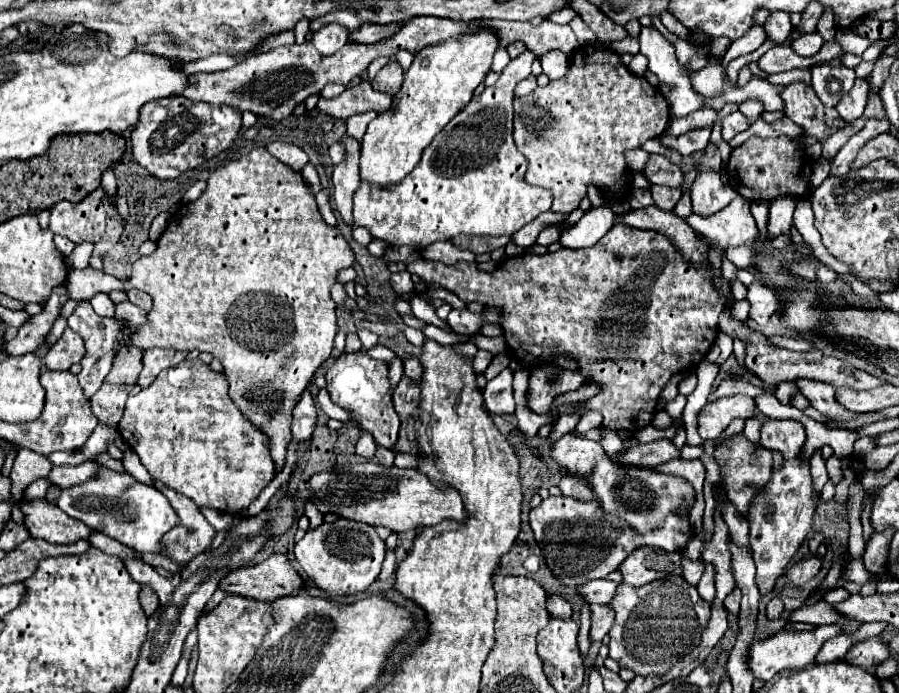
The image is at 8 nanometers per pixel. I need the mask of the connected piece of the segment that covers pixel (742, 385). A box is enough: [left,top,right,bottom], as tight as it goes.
[709,379,773,401]

